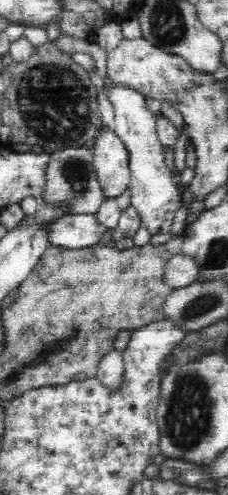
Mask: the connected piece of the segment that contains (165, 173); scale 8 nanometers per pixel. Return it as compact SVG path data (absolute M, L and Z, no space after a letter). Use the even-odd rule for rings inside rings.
M117 80L105 86L105 93L114 108L115 132L122 137L130 152L130 203L138 210L140 222L147 226L152 235L167 234L175 212L183 205L184 192L173 182L172 172L165 165L164 146L156 133L155 115L147 108L148 96Z

